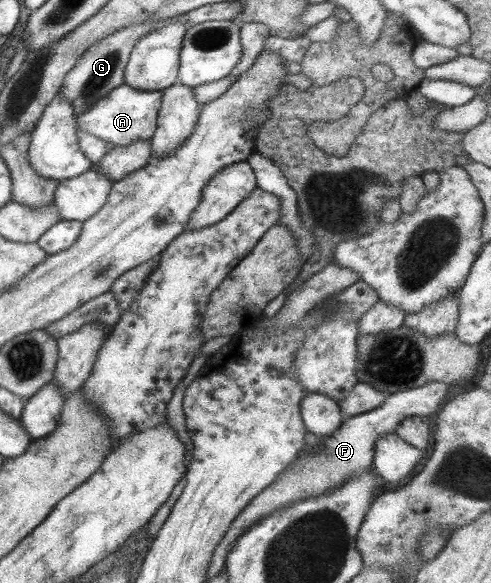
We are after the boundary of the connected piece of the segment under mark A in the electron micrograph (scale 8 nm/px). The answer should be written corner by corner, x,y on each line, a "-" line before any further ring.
121,83
76,118
77,129
114,147
149,141
156,130
162,91
144,91

